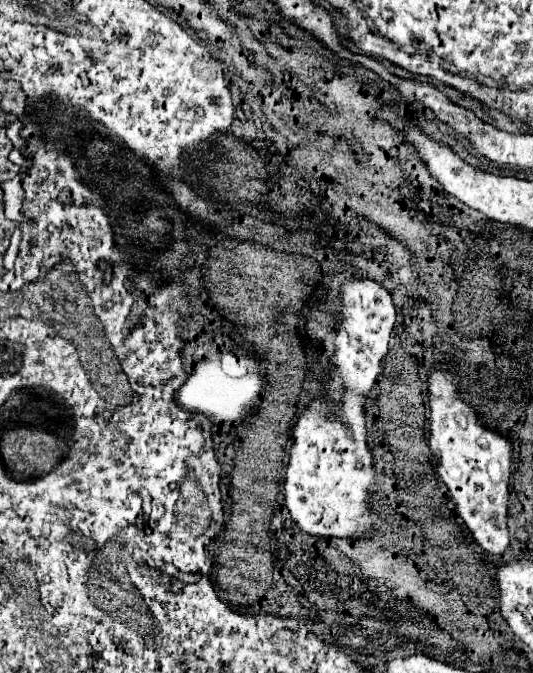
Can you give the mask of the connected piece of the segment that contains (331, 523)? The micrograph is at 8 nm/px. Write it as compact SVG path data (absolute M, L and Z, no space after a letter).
M348 280L342 286L342 322L336 332L336 352L338 352L338 372L330 372L330 382L324 390L324 396L314 400L310 408L304 410L294 428L294 444L290 448L290 462L286 468L284 482L284 502L290 510L294 522L310 535L324 538L362 538L370 536L372 528L384 532L384 536L396 538L390 528L394 516L382 518L384 494L376 494L376 504L368 504L368 488L374 484L376 472L372 468L372 452L366 444L366 424L364 424L364 400L370 388L376 382L376 376L382 372L380 362L388 352L388 340L394 326L394 304L388 290L372 280Z

